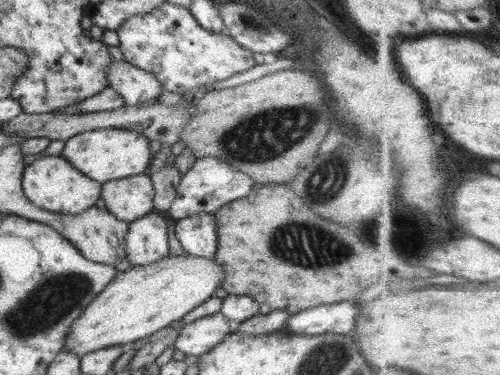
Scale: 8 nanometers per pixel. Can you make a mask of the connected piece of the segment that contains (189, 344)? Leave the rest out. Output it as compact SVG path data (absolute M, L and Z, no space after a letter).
M217 312L185 324L174 340L174 347L186 356L200 357L223 341L234 327L224 314Z

